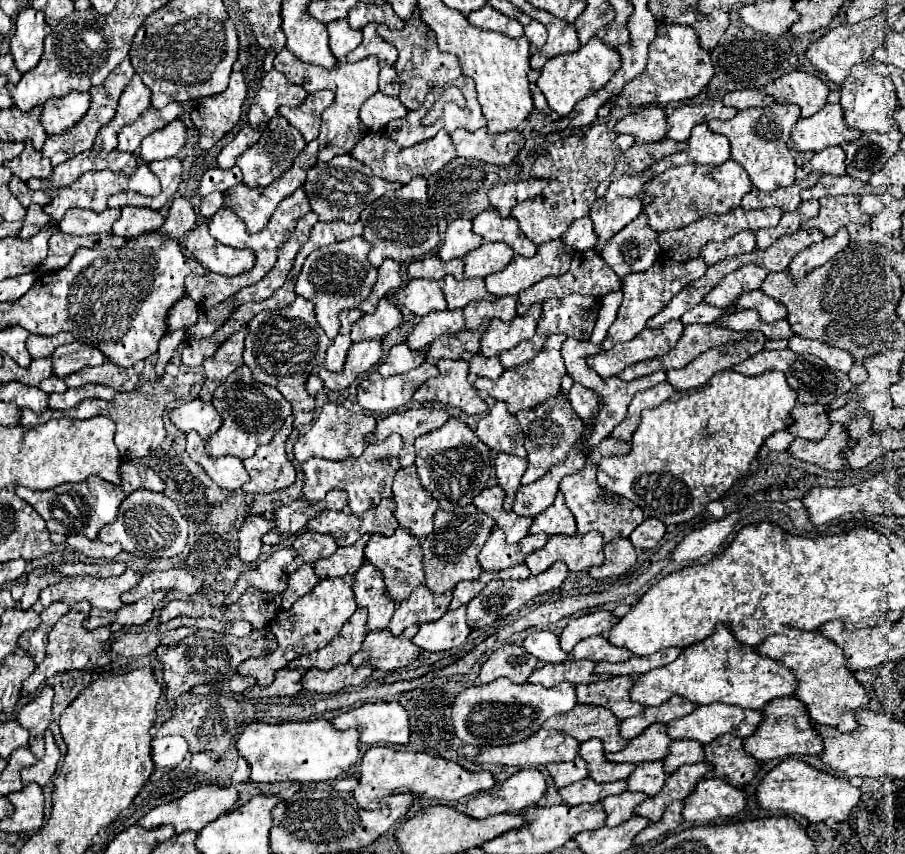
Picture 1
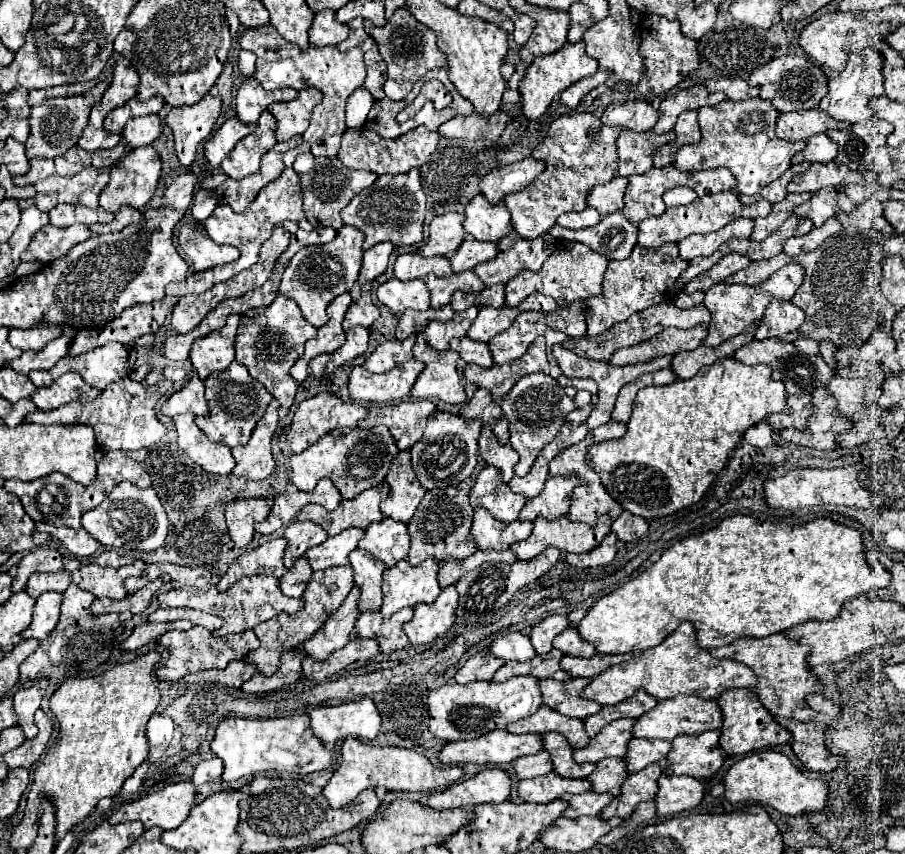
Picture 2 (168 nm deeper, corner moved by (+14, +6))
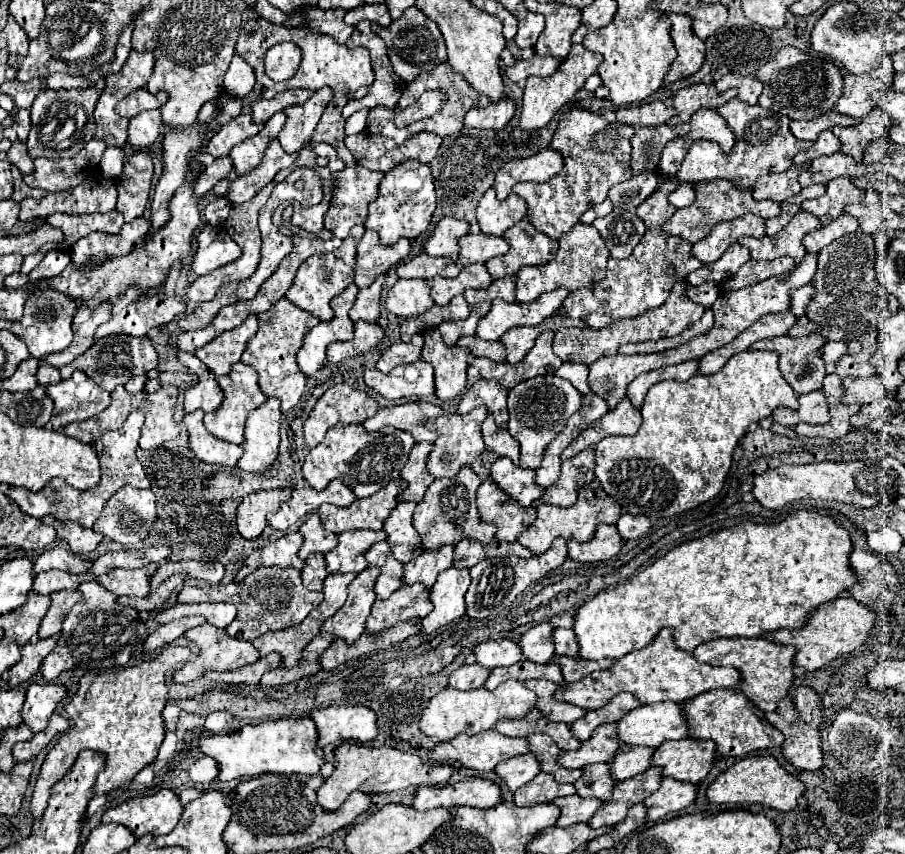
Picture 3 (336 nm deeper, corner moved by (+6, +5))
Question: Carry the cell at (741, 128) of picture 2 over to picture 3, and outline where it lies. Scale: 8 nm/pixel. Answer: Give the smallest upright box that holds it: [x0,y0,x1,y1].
[676,99,812,189]

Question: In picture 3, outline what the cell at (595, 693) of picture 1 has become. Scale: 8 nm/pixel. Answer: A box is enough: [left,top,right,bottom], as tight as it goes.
[524,679,586,725]

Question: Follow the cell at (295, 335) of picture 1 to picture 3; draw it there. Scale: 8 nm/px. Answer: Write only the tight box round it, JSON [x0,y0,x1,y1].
[242,299,318,413]

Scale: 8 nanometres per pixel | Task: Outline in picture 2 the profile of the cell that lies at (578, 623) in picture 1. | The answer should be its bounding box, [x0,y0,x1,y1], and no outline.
[530,614,572,654]

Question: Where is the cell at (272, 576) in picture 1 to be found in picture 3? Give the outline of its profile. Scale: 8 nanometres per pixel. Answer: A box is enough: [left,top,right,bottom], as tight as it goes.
[238,531,306,577]

